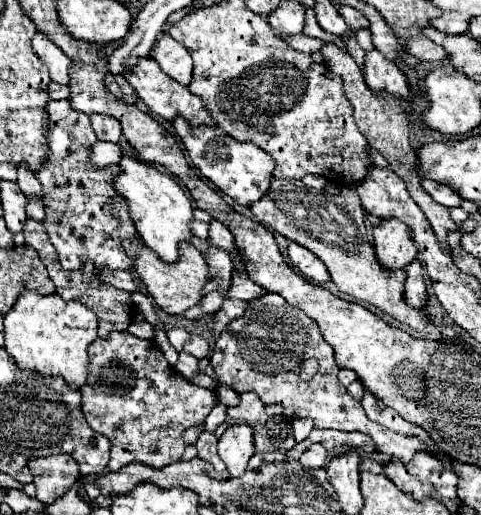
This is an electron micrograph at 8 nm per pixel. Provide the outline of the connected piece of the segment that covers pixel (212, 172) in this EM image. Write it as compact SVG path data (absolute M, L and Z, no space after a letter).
M175 119L173 127L181 137L183 147L191 157L193 165L203 173L203 177L207 177L215 187L219 187L225 195L229 195L239 205L249 207L269 191L275 165L273 159L257 145L239 143L227 133L223 133L219 127L203 127L203 125L193 127L185 119Z

